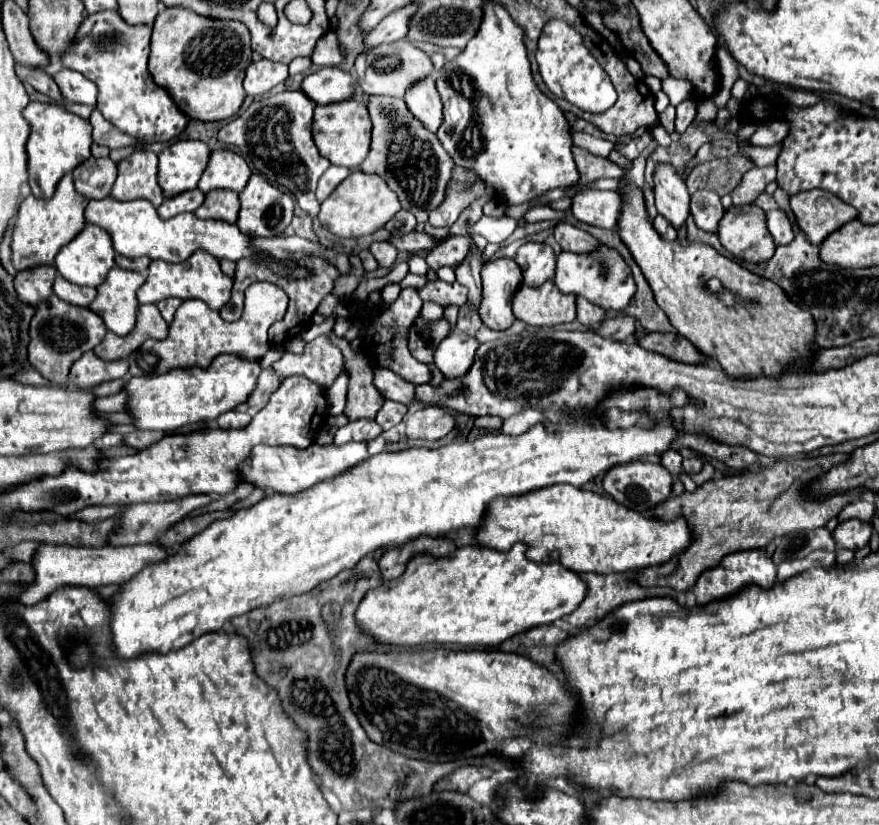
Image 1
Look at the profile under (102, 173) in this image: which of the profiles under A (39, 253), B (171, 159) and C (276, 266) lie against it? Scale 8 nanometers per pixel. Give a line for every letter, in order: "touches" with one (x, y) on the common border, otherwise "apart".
A: touches (76, 189)
B: apart
C: touches (100, 198)

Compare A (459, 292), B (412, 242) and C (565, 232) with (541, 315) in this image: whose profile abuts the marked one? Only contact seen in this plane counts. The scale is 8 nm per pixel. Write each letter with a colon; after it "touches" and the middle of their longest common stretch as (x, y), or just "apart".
A: apart
B: apart
C: apart

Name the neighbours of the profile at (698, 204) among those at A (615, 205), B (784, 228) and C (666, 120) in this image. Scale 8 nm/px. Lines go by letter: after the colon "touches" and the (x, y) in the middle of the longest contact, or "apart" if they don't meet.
A: apart
B: apart
C: apart

